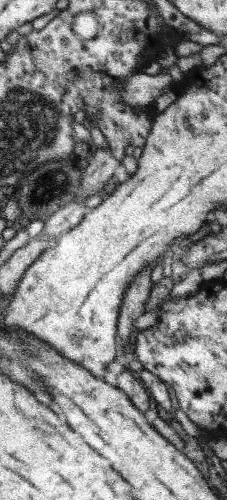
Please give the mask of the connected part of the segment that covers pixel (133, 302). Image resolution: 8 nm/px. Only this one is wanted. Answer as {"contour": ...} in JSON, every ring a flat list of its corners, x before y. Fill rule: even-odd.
{"contour":[[148,267,142,275,138,276,135,283,128,288,127,298,124,300,123,311,120,312,119,336,124,346,129,346,125,341,138,332,134,321,148,312,148,304,152,298,152,267]]}

